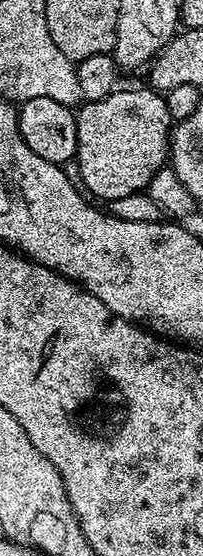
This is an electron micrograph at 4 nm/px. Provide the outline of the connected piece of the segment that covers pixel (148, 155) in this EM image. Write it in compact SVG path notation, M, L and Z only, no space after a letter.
M120 87L115 93L106 95L106 99L84 101L75 110L78 147L74 165L82 175L83 188L93 198L101 197L104 203L147 190L150 179L154 179L156 172L165 168L166 162L169 160L170 138L174 122L168 110L168 102L157 90L151 87L143 88L124 89L124 87Z

